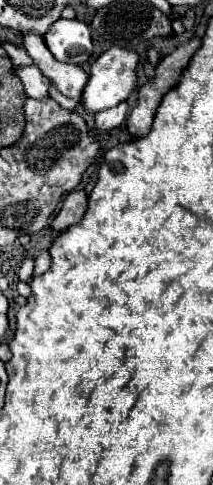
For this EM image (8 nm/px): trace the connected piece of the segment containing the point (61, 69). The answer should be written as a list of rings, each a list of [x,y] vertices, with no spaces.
[[[23,33],[23,47],[41,73],[49,77],[65,97],[73,97],[77,101],[81,99],[81,89],[87,81],[87,73],[81,67],[57,61],[45,47],[45,39],[39,33]]]

